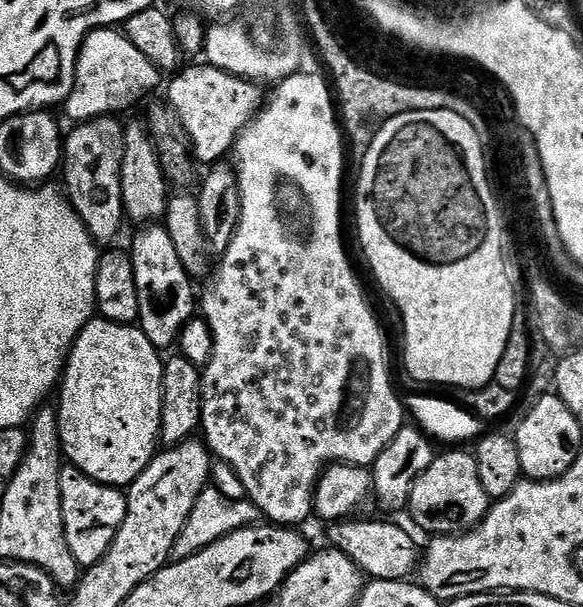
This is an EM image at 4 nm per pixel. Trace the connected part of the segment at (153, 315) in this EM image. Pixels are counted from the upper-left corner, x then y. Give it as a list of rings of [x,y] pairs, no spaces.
[[[154,222],[143,225],[136,230],[137,234],[132,240],[132,258],[129,262],[130,275],[133,280],[133,291],[136,292],[136,304],[138,306],[138,326],[146,334],[146,338],[157,350],[165,350],[179,341],[180,332],[188,321],[193,319],[196,312],[196,293],[192,288],[192,278],[181,264],[178,250],[174,247],[174,240],[170,238],[167,228],[161,223]]]

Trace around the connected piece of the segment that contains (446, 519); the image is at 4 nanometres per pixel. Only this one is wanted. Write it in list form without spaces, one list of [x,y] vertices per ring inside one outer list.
[[[444,450],[437,455],[436,459],[430,462],[430,466],[426,469],[426,471],[417,478],[414,482],[414,486],[410,490],[410,498],[408,499],[408,507],[406,509],[407,515],[412,515],[412,520],[417,524],[418,527],[421,528],[424,532],[432,532],[433,537],[437,536],[459,536],[461,532],[470,532],[473,528],[478,527],[481,522],[484,521],[484,515],[487,514],[490,501],[488,499],[488,495],[486,494],[486,490],[482,490],[482,478],[478,478],[478,464],[476,462],[475,455],[471,451],[464,452],[468,450]]]

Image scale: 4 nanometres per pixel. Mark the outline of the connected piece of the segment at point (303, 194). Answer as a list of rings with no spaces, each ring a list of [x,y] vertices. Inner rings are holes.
[[[304,70],[297,71],[296,75],[288,76],[286,79],[279,81],[271,89],[272,92],[267,93],[266,103],[261,107],[260,111],[256,113],[250,123],[240,131],[240,135],[236,138],[236,143],[232,145],[230,153],[231,159],[236,159],[234,163],[234,171],[236,173],[236,189],[240,192],[240,221],[236,226],[236,233],[232,236],[230,246],[219,257],[220,265],[215,265],[214,275],[207,281],[208,289],[204,292],[198,300],[198,308],[202,313],[203,319],[208,321],[210,326],[210,334],[212,335],[212,357],[210,362],[202,370],[200,377],[200,389],[202,390],[202,414],[200,415],[200,428],[202,429],[202,439],[208,446],[209,452],[219,463],[229,464],[234,470],[234,474],[238,474],[238,478],[244,487],[245,497],[258,508],[264,518],[271,521],[276,526],[300,526],[307,516],[313,515],[313,500],[315,498],[316,484],[325,466],[331,465],[333,462],[337,464],[350,464],[362,468],[368,468],[376,463],[376,460],[382,454],[382,450],[386,450],[386,446],[390,446],[390,442],[398,434],[398,430],[405,427],[406,413],[401,397],[398,392],[392,389],[392,376],[388,373],[388,360],[384,357],[384,332],[380,329],[380,324],[376,321],[376,316],[372,313],[372,308],[368,305],[368,300],[364,297],[364,292],[360,289],[360,284],[356,281],[356,272],[352,269],[352,264],[348,261],[348,256],[344,253],[344,240],[340,237],[340,183],[344,180],[344,152],[346,156],[346,140],[342,135],[341,125],[338,123],[338,108],[334,103],[334,92],[330,87],[329,81],[323,75],[311,76],[310,73]]]

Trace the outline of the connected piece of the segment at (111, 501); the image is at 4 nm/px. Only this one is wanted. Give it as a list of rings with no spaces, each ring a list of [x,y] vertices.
[[[71,466],[61,467],[60,489],[66,546],[70,546],[70,554],[74,554],[81,569],[90,569],[110,550],[128,513],[127,495],[119,488],[94,482],[89,476],[82,474],[82,470]]]

